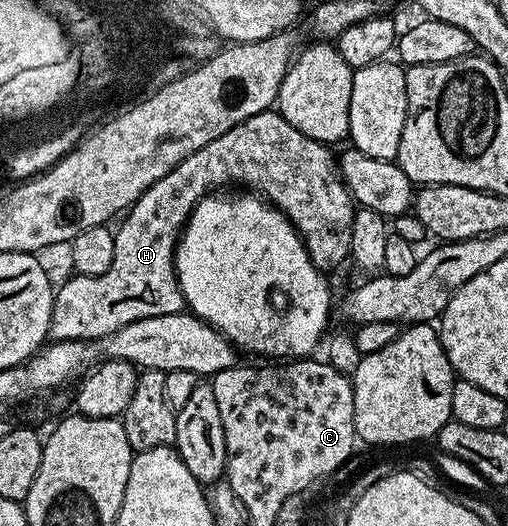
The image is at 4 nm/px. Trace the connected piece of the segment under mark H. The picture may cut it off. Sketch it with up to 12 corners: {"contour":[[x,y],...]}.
{"contour":[[261,111],[125,212],[108,273],[54,293],[49,338],[182,311],[174,251],[203,197],[257,189],[318,270],[356,202],[331,148]]}

